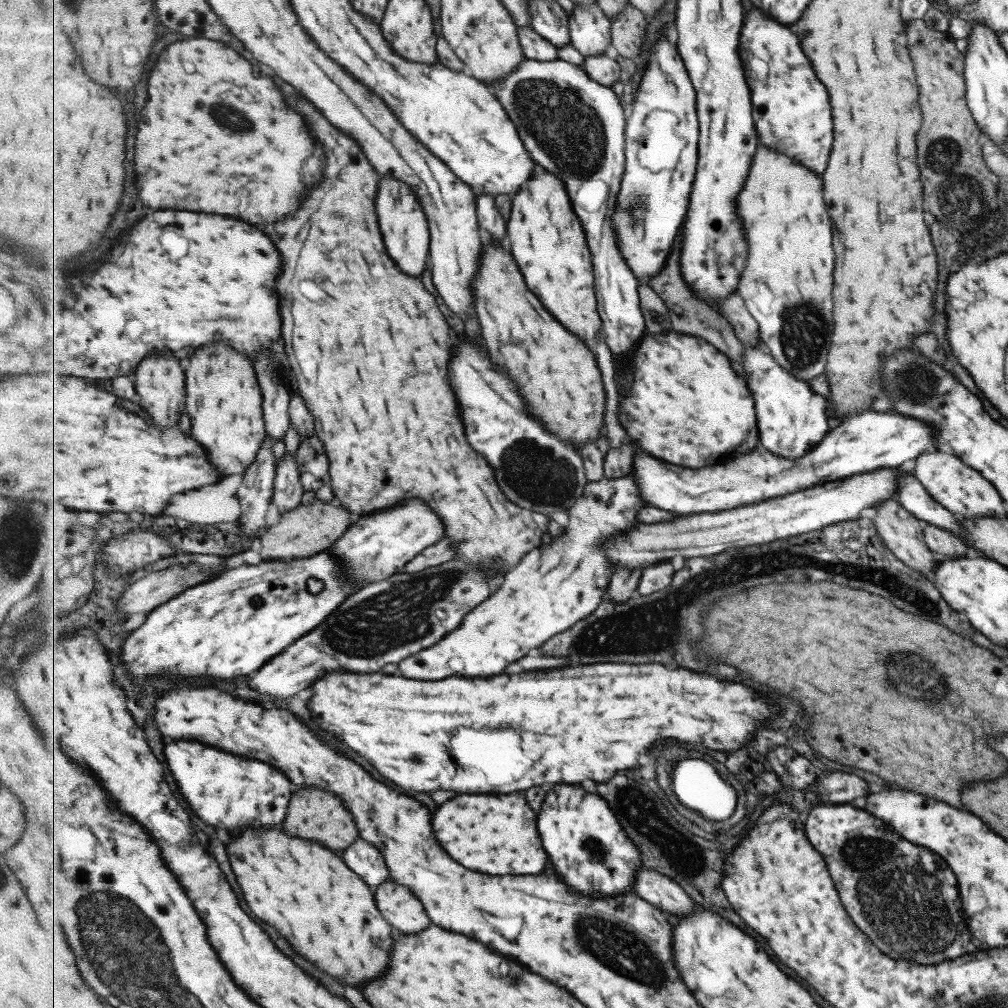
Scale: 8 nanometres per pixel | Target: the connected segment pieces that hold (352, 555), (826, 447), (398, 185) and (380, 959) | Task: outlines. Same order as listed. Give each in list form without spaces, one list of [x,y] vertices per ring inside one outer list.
[[[411,498],[405,504],[401,503],[401,506],[361,516],[329,549],[343,561],[345,571],[353,579],[353,583],[363,589],[369,583],[384,581],[401,573],[415,556],[438,544],[445,534],[447,527],[439,513],[435,513],[435,509],[427,501]]]
[[[873,410],[859,411],[832,423],[818,446],[796,460],[781,457],[760,444],[747,453],[735,453],[713,466],[687,470],[649,454],[635,442],[631,443],[635,447],[636,461],[633,473],[637,477],[641,497],[651,507],[680,515],[743,508],[747,504],[801,492],[823,482],[833,482],[879,468],[896,468],[907,460],[915,460],[917,456],[935,450],[936,446],[935,434],[925,422],[897,416],[895,412],[880,413]]]
[[[382,177],[379,187],[376,209],[386,248],[401,271],[419,277],[430,267],[430,222],[422,202],[409,183],[397,177]]]
[[[279,826],[241,832],[239,836],[231,838],[227,846],[233,870],[247,901],[247,909],[257,919],[278,928],[281,935],[291,940],[297,952],[319,964],[331,976],[343,978],[349,986],[371,980],[387,970],[393,948],[393,928],[377,910],[375,889],[359,873],[351,870],[341,854],[329,850],[319,841],[289,836],[286,830],[279,830]]]

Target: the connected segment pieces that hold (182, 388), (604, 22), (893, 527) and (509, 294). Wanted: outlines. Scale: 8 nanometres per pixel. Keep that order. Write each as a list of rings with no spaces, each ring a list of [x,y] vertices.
[[[169,354],[147,356],[147,360],[143,359],[135,371],[133,383],[139,392],[138,404],[147,408],[157,426],[175,426],[181,420],[181,414],[186,410],[187,389],[185,372],[179,358]]]
[[[591,3],[591,5],[574,5],[574,9],[570,15],[571,41],[573,45],[585,56],[589,55],[606,55],[607,46],[612,44],[612,19],[603,11],[599,3]]]
[[[891,499],[879,501],[874,509],[875,518],[873,519],[873,525],[883,544],[885,544],[903,564],[907,564],[909,568],[915,568],[915,570],[921,572],[921,574],[930,576],[933,572],[933,567],[935,567],[935,563],[946,557],[943,554],[931,551],[925,546],[922,528],[919,527],[917,519],[899,505],[899,503]]]
[[[492,239],[489,244],[491,244],[490,248],[482,250],[481,267],[473,279],[475,311],[487,351],[491,353],[491,359],[505,367],[509,377],[518,382],[519,393],[527,401],[529,413],[541,419],[541,422],[545,422],[547,428],[551,428],[555,435],[563,436],[563,441],[583,448],[585,443],[601,435],[605,423],[603,422],[605,388],[603,388],[603,378],[593,348],[589,347],[579,335],[569,331],[531,291],[514,254],[505,246],[501,246],[501,243],[493,242]]]

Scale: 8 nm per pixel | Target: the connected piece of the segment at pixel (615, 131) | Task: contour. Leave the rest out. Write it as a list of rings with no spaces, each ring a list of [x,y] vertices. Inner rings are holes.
[[[525,59],[515,71],[509,73],[509,75],[505,75],[505,77],[501,77],[501,79],[495,79],[489,87],[493,89],[493,93],[500,101],[502,101],[511,120],[518,125],[519,134],[533,160],[535,160],[541,168],[547,169],[551,171],[551,173],[555,173],[555,175],[561,177],[561,179],[565,181],[565,184],[567,184],[571,201],[574,202],[575,212],[578,214],[583,228],[586,229],[586,236],[588,244],[590,245],[595,272],[595,290],[598,294],[598,309],[602,316],[603,335],[605,335],[605,339],[607,339],[607,343],[609,343],[609,346],[611,347],[611,353],[613,353],[615,362],[621,362],[621,360],[623,360],[623,362],[629,362],[631,351],[639,345],[639,341],[645,336],[645,316],[641,314],[642,303],[639,303],[639,287],[641,284],[639,284],[639,279],[637,279],[635,271],[631,269],[631,265],[629,265],[626,258],[624,258],[622,247],[619,245],[619,239],[617,239],[617,231],[615,231],[615,227],[613,227],[614,218],[612,218],[616,214],[615,209],[618,208],[619,193],[622,192],[621,184],[626,172],[626,124],[628,111],[622,105],[622,97],[617,98],[617,94],[611,90],[611,87],[603,85],[599,83],[599,81],[593,79],[593,77],[586,72],[584,67],[577,66],[577,64],[561,59],[553,61]]]

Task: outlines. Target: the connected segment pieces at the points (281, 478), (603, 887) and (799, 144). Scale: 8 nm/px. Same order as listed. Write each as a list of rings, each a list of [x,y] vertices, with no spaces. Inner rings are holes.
[[[285,451],[283,460],[278,463],[275,494],[273,494],[273,503],[277,506],[279,514],[293,510],[301,504],[305,494],[303,486],[296,455]]]
[[[553,785],[541,805],[539,832],[555,862],[555,874],[588,897],[615,897],[635,891],[635,879],[644,866],[637,844],[631,842],[607,800],[581,785]]]
[[[754,6],[746,12],[742,30],[741,53],[746,66],[754,102],[754,120],[761,143],[791,152],[797,160],[803,160],[813,172],[823,172],[831,150],[833,128],[827,89],[811,70],[811,59],[807,58],[801,38],[787,26],[771,20],[763,10]],[[763,62],[771,64],[765,66]],[[765,68],[769,74],[765,74]]]

